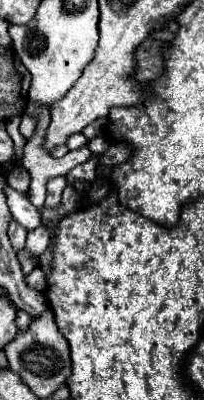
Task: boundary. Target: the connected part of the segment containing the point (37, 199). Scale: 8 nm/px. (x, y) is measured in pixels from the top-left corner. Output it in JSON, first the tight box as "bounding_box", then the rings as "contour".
{"bounding_box":[22,103,90,209],"contour":[[[28,103],[26,113],[34,113],[34,117],[38,117],[38,125],[36,125],[34,135],[28,139],[28,143],[24,147],[22,165],[30,171],[30,177],[32,177],[32,183],[28,189],[30,203],[34,207],[42,209],[44,201],[46,201],[46,181],[52,177],[58,177],[58,175],[66,175],[70,169],[84,163],[90,157],[90,149],[80,147],[76,151],[68,151],[66,157],[62,157],[62,159],[54,159],[50,155],[46,155],[44,141],[46,130],[50,125],[50,109],[42,109],[42,105]]]}

